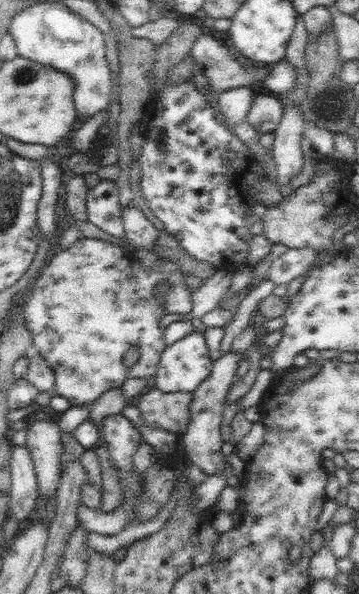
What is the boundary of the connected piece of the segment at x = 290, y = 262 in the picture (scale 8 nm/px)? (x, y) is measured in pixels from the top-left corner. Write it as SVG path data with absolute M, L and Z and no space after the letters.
M288 248L272 262L268 279L273 284L289 284L294 278L305 274L317 256L316 250L309 248Z

